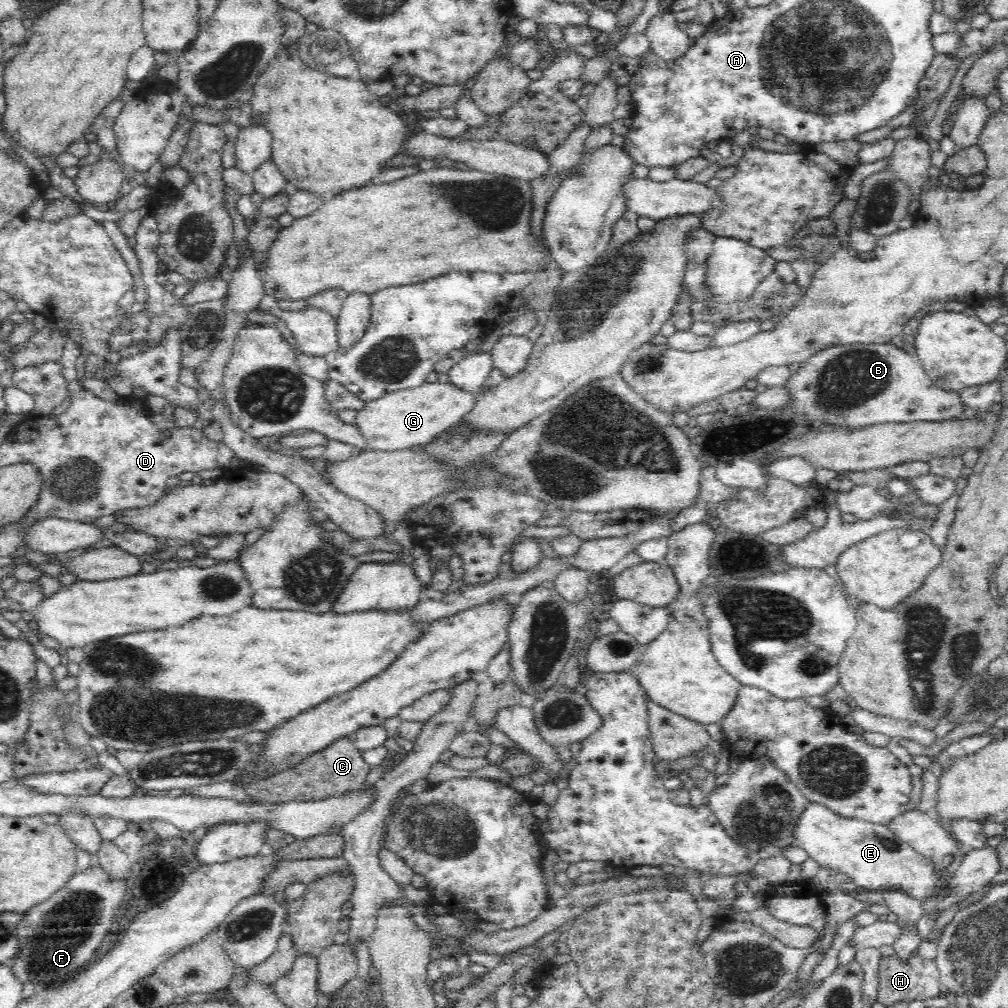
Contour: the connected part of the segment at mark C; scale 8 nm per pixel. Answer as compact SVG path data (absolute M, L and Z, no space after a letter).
M346 738L334 743L327 751L316 755L307 763L292 768L290 772L284 771L283 774L272 775L270 779L250 783L246 791L254 800L266 802L324 800L328 796L360 788L372 768L374 766L364 759L363 752L357 750Z

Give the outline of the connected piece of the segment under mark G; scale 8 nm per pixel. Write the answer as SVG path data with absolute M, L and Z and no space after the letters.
M424 382L422 386L402 389L396 392L388 393L386 396L366 401L364 408L356 411L356 420L354 427L360 432L360 436L374 451L403 451L414 448L419 444L431 443L435 437L454 428L460 420L472 410L476 394L464 392L454 386L452 383Z

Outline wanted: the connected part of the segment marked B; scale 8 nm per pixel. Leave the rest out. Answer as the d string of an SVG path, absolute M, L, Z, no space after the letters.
M893 342L870 344L844 344L827 348L811 356L788 381L787 388L793 390L793 403L789 408L806 412L810 421L826 421L830 426L866 427L881 423L924 422L947 423L966 422L961 393L946 392L928 378L923 362L916 352L909 354L902 346Z

